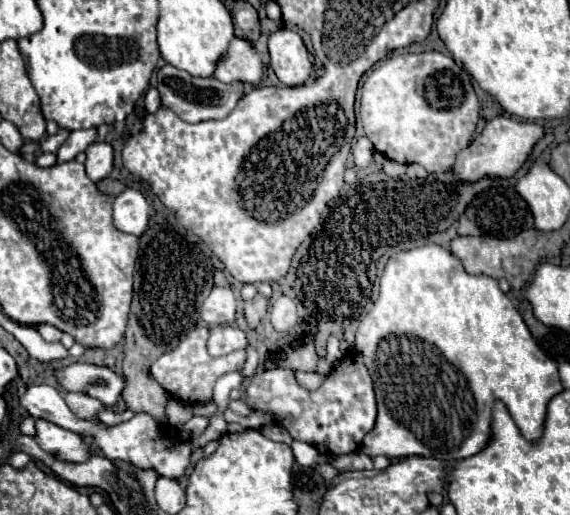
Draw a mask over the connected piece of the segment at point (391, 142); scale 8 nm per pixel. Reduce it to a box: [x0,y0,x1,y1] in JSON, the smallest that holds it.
[361,51,479,173]

